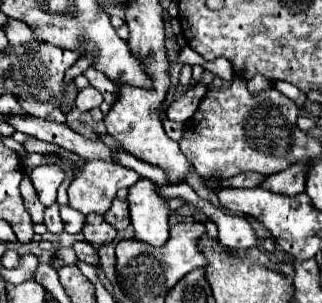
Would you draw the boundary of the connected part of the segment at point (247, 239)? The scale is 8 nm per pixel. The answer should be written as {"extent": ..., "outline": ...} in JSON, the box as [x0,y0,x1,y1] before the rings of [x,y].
{"extent":[201,201,259,249],"outline":[[[207,201],[201,203],[201,209],[205,211],[207,217],[211,217],[217,223],[221,245],[229,249],[249,249],[249,247],[259,245],[259,239],[253,227],[243,215],[233,215],[231,219],[219,219],[219,209],[211,207]]]}

